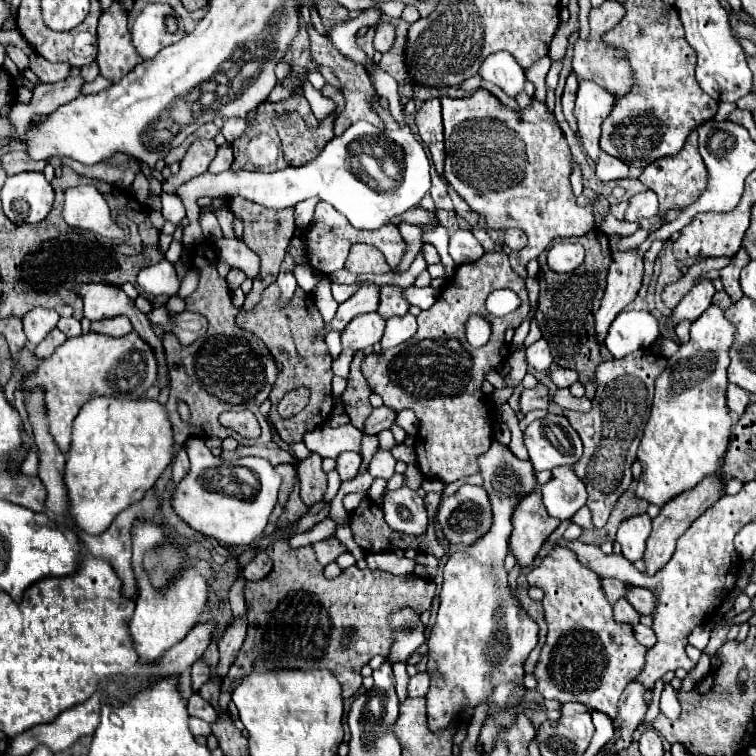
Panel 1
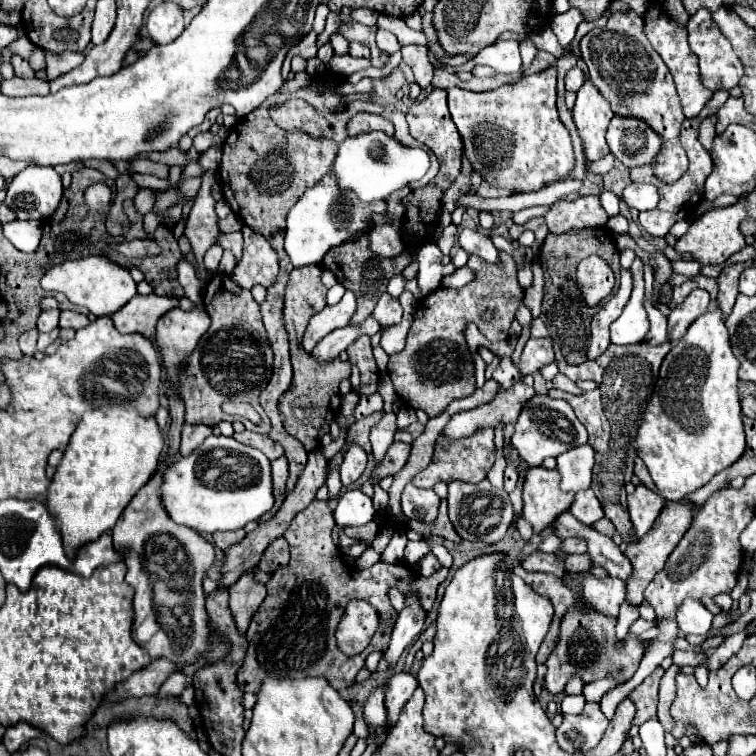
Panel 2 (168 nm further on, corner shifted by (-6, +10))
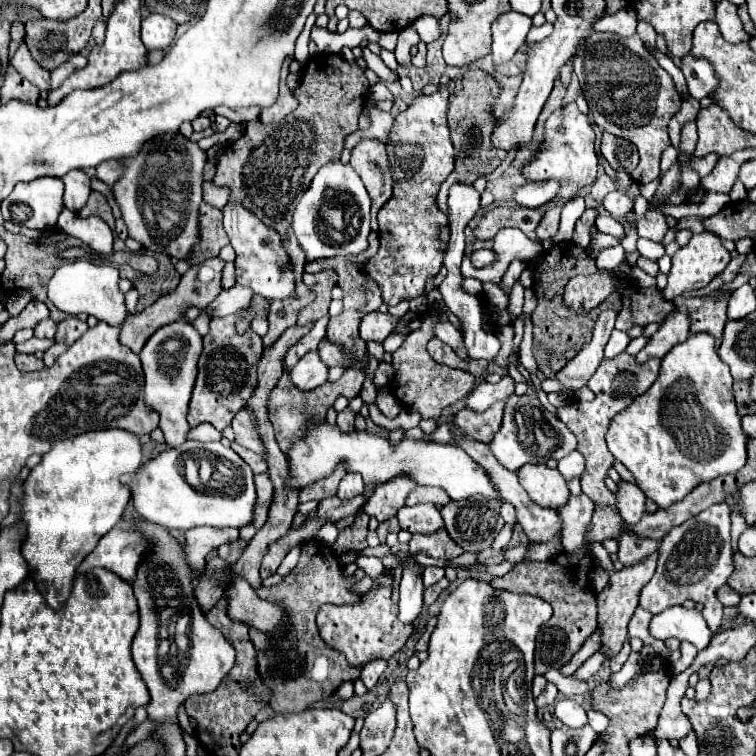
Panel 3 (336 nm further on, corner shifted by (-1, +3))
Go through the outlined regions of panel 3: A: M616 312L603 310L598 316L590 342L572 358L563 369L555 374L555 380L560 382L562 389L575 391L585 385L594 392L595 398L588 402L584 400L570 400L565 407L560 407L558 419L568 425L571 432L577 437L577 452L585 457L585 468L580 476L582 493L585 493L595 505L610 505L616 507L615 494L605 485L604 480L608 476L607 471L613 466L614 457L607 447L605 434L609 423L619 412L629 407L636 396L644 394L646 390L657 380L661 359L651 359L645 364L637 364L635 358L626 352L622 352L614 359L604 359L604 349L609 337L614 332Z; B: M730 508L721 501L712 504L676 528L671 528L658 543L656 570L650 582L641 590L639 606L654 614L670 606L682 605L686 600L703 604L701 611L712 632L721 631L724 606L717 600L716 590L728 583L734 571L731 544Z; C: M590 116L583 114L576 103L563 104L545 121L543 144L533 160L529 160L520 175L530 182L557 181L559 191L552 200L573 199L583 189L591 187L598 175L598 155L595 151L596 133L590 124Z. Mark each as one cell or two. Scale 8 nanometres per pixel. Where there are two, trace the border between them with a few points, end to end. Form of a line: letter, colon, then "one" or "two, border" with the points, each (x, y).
A: two, border (604, 359), (590, 376), (586, 385)
B: one
C: one

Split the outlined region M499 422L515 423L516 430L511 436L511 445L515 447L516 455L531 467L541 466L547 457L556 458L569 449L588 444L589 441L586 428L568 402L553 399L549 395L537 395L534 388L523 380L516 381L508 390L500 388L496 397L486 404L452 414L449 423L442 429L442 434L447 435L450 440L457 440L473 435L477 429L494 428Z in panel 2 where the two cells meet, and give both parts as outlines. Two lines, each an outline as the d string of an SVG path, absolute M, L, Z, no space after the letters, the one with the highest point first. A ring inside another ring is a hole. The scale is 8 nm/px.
M518 380L508 390L500 388L492 401L452 414L449 423L442 429L442 434L447 435L450 440L457 440L473 435L477 429L494 428L499 422L514 424L523 406L534 394L533 387Z
M534 394L519 413L515 428L511 445L515 447L516 455L531 467L541 466L547 457L556 458L569 449L588 444L589 441L586 428L580 423L569 403L553 399L549 395Z

